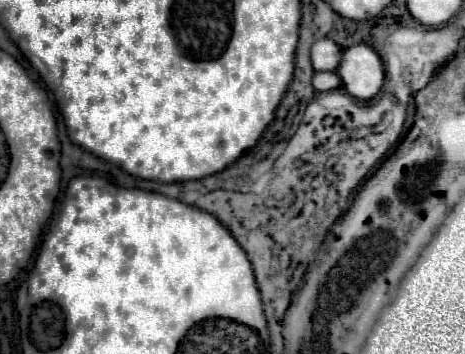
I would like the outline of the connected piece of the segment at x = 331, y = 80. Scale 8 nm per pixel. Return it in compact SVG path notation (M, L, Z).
M317 72L313 76L313 88L317 92L329 92L341 86L341 78L337 76L337 72Z

